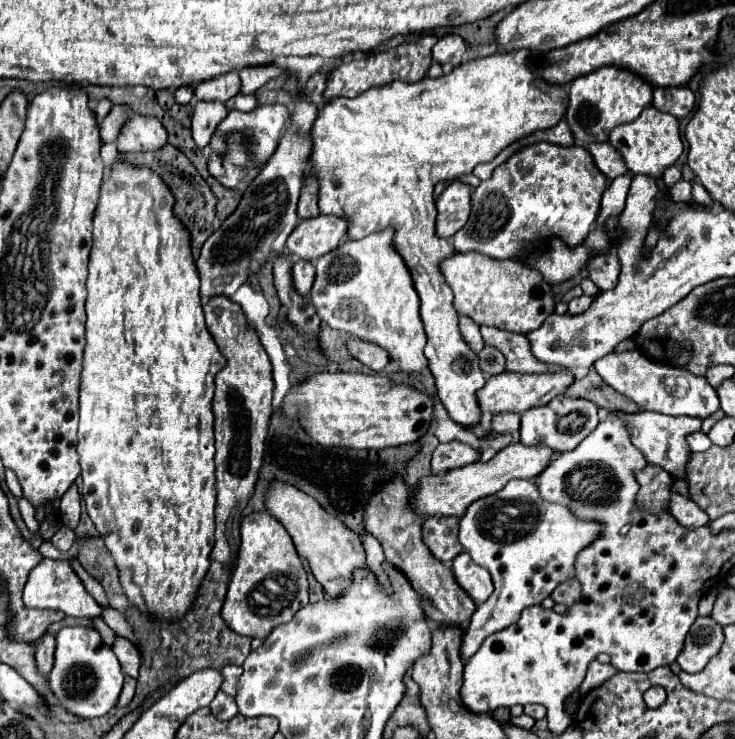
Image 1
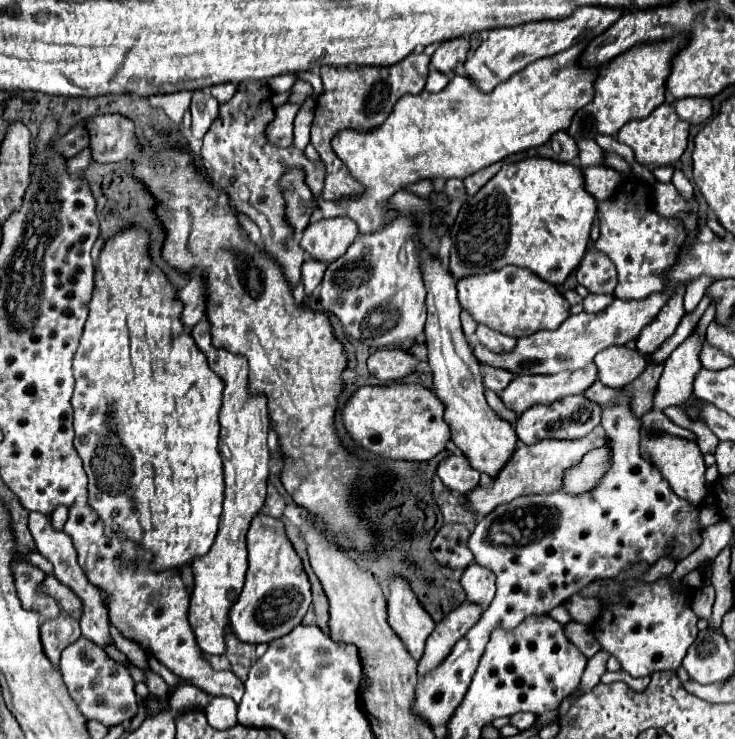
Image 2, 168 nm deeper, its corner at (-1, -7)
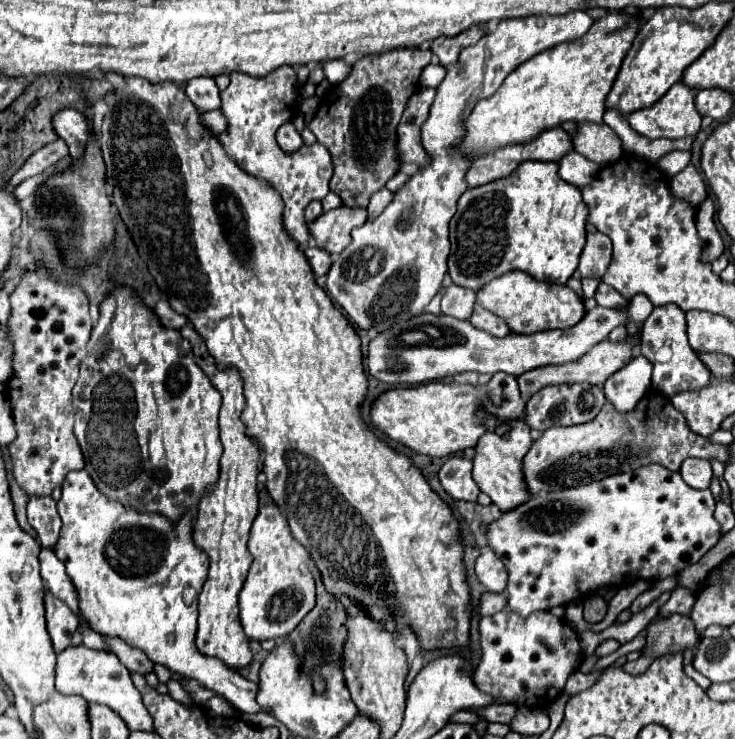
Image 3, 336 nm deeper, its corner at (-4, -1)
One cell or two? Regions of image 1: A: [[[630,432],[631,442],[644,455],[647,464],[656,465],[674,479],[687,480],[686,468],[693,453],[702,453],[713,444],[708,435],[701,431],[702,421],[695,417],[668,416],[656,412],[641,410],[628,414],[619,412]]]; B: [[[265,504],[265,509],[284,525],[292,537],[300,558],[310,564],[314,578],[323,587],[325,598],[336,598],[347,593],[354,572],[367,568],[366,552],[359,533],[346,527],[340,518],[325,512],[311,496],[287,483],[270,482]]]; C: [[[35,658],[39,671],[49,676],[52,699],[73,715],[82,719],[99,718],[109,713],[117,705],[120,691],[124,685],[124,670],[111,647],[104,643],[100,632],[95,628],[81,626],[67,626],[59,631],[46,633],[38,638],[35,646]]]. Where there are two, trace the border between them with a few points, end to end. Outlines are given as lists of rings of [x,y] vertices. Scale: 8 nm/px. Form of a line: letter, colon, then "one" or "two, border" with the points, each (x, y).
A: two, border (700, 430), (692, 432), (686, 438), (693, 452)
B: one
C: two, border (56, 633), (54, 659), (49, 675)

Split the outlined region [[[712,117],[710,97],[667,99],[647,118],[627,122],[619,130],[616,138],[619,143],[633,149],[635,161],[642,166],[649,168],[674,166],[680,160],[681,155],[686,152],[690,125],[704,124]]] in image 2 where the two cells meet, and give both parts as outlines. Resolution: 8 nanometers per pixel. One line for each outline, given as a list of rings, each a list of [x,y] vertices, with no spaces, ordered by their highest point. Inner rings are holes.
[[[710,97],[671,99],[671,103],[678,119],[689,125],[701,125],[713,117]]]
[[[667,99],[661,106],[655,108],[647,118],[627,122],[619,130],[616,138],[619,143],[633,149],[637,163],[649,168],[659,168],[661,166],[674,166],[680,160],[681,155],[687,149],[689,129],[689,123],[678,119],[675,109],[672,108],[671,100]]]

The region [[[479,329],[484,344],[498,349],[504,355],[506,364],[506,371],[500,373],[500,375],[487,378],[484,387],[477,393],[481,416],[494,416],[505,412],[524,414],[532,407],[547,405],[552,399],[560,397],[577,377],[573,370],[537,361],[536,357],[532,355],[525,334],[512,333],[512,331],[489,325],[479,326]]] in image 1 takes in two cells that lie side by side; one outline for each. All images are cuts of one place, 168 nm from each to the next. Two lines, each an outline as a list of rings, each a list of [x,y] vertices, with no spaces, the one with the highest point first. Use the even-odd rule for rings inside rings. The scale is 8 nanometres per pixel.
[[[479,326],[485,345],[498,349],[505,358],[506,370],[516,373],[543,373],[545,371],[558,371],[563,369],[559,365],[544,364],[537,361],[529,348],[529,341],[525,334],[512,333],[491,327]]]
[[[568,368],[543,373],[516,373],[504,371],[500,375],[487,378],[484,387],[477,393],[477,400],[482,415],[498,415],[498,413],[520,413],[532,407],[547,405],[549,401],[560,397],[572,385],[577,374]]]

